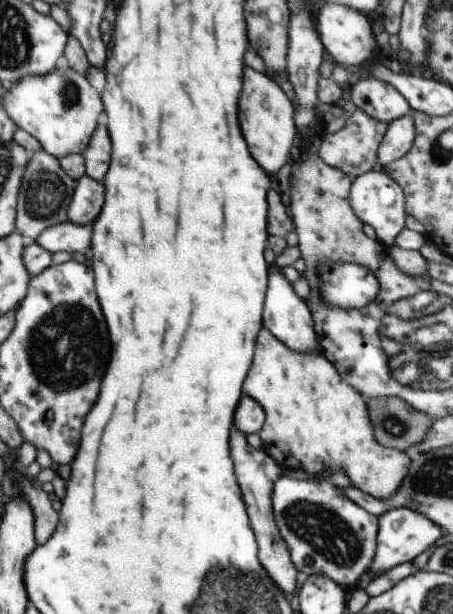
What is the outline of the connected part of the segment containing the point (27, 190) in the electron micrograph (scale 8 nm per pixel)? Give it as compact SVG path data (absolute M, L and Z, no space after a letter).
M44 149L31 152L29 158L17 198L16 231L27 241L33 241L46 229L68 220L68 205L75 193L77 180L71 179L60 168L59 158Z

